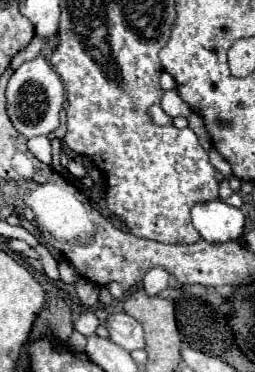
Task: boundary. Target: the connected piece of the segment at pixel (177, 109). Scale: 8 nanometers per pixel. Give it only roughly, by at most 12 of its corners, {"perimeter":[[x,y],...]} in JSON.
{"perimeter":[[176,90],[166,92],[160,106],[168,116],[188,116],[192,110]]}

